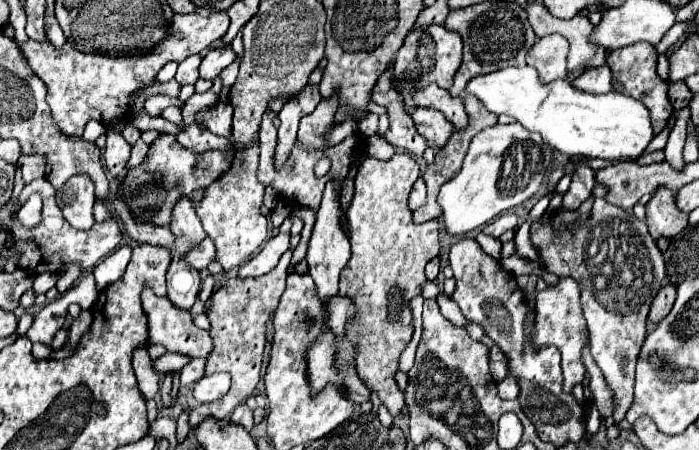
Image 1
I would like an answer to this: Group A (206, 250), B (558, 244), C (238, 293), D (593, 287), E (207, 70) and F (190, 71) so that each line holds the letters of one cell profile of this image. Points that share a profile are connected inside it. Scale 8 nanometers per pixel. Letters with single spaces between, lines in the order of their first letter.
A
B D
C
E
F

